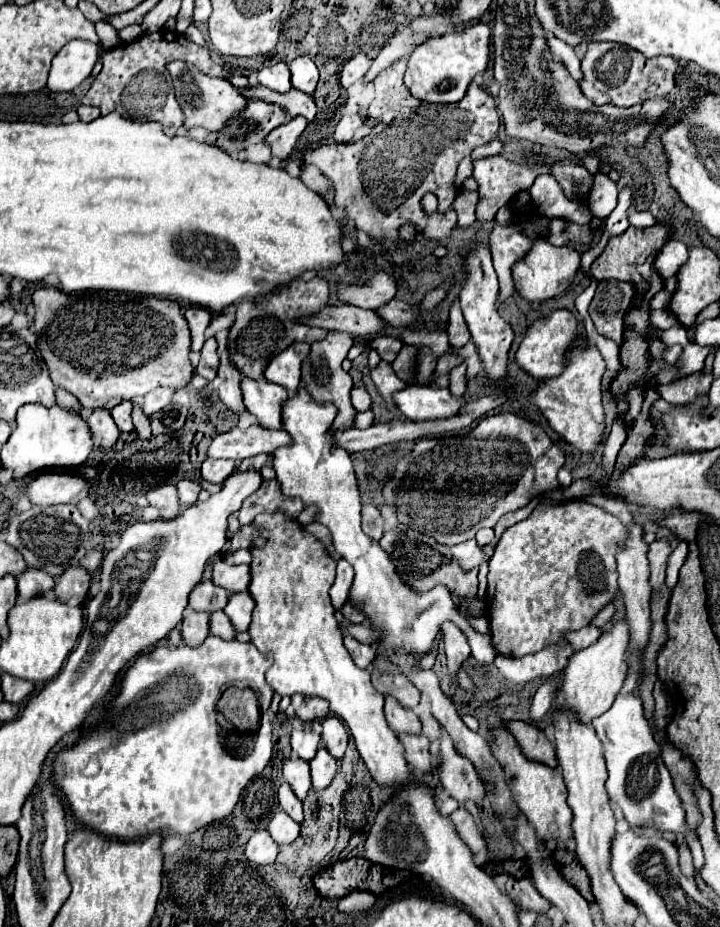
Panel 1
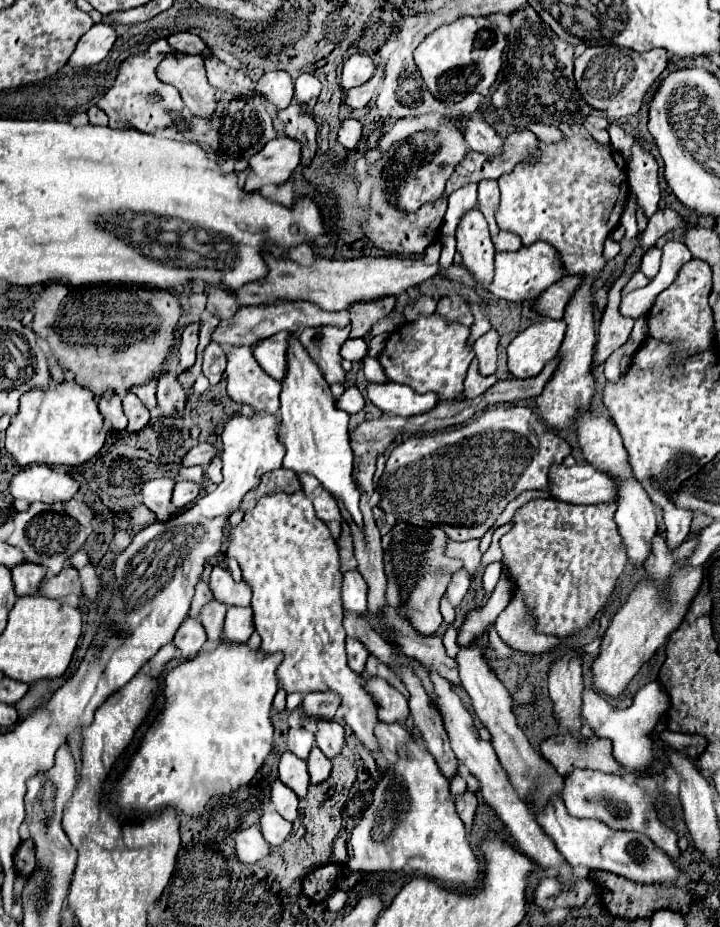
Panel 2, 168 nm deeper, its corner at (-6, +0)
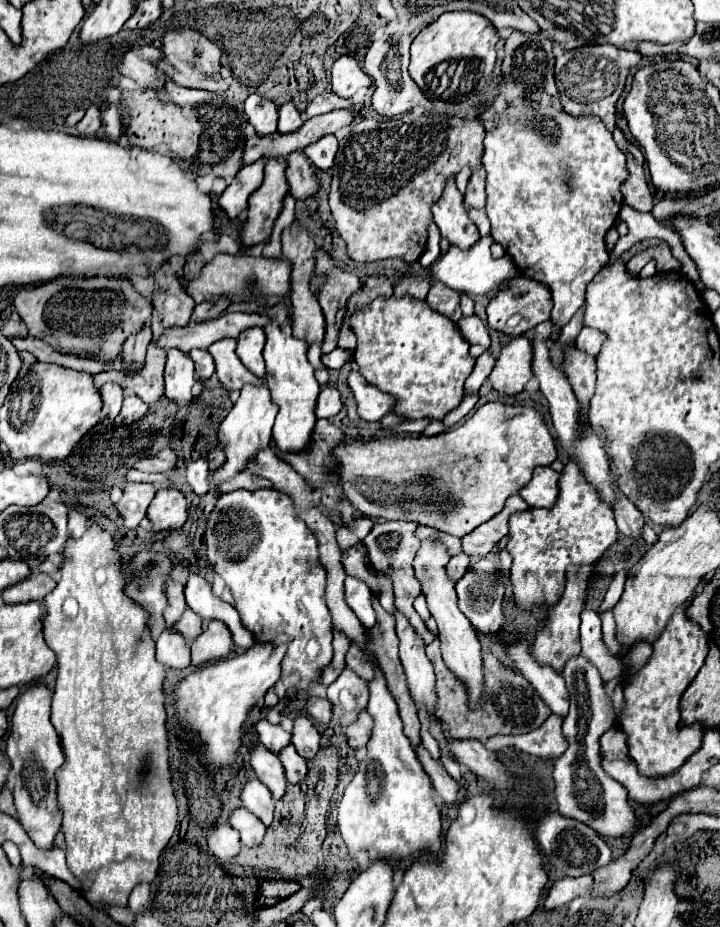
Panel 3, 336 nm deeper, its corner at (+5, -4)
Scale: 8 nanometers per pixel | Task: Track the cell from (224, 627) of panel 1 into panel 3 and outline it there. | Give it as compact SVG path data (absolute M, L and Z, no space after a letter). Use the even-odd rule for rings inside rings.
M185 610L181 620L175 624L175 630L179 630L189 642L193 642L193 638L197 638L197 634L201 634L201 630L203 630L203 620L197 618L197 614L193 614L193 610Z

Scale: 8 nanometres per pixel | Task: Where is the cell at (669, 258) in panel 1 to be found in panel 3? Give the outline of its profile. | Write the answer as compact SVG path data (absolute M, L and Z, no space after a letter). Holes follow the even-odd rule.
M583 328L579 338L577 338L577 348L591 354L591 356L597 356L601 352L601 342L605 340L605 334L601 334L601 330L593 330L593 328Z

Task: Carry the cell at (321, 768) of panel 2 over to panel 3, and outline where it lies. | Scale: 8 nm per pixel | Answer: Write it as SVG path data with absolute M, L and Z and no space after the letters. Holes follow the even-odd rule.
M289 744L281 754L279 754L285 774L287 774L287 782L289 784L297 784L307 776L307 760L301 758L297 754L297 750L293 750L293 744Z

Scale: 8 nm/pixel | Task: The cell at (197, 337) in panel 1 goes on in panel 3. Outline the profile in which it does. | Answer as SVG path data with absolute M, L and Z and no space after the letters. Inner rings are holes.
M181 350L167 352L167 366L165 366L165 396L175 400L179 408L187 406L193 398L195 386L195 366L189 354Z

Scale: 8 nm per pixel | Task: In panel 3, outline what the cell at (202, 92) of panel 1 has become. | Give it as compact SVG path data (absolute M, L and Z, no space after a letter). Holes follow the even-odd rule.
M153 46L133 48L123 56L123 60L119 64L119 72L123 76L133 78L141 88L165 90L167 74L163 70L159 70L157 62L161 62L161 50L157 50Z

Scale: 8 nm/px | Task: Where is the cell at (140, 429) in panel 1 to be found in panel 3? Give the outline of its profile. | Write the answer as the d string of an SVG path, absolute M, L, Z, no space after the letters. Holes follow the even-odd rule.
M147 324L141 332L133 334L129 338L129 342L125 342L123 346L123 360L127 364L127 368L123 370L123 374L139 374L141 368L145 366L145 352L147 352L147 346L151 342L151 326ZM133 364L137 368L133 368Z

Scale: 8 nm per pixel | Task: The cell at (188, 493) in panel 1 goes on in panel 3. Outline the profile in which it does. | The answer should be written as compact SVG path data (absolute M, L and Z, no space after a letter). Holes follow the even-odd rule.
M163 488L155 494L147 518L153 522L153 530L177 530L187 520L187 500L183 492L175 488Z

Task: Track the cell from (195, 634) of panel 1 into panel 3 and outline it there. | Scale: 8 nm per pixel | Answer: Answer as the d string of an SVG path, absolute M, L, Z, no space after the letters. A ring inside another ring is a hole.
M165 628L157 638L157 660L167 668L187 668L191 664L191 648L185 636L173 628Z

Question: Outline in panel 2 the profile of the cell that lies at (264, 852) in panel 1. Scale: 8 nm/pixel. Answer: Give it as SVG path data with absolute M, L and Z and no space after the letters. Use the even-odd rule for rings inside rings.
M260 826L244 828L236 834L236 856L242 864L254 864L266 858L270 852L268 842L264 842L260 834Z

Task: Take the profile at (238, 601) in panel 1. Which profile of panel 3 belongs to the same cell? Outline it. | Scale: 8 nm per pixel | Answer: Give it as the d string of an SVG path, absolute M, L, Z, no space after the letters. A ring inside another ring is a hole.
M211 620L207 628L191 644L191 664L201 666L207 662L217 662L227 658L233 648L233 636L225 630L223 622Z

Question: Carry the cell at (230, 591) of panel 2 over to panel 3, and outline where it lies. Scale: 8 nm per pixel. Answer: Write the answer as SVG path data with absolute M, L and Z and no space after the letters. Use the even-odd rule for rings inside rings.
M199 574L189 576L189 580L185 584L185 600L187 600L187 606L195 614L199 614L203 620L213 620L213 618L223 620L227 624L227 628L231 630L233 642L237 646L251 648L255 644L253 634L243 628L237 610L229 602L223 602L221 598L217 598L211 590L211 584L203 576L199 576Z

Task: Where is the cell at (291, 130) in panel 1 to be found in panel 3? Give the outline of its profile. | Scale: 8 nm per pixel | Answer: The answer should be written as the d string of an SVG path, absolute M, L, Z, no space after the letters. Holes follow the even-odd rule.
M261 158L253 164L245 164L243 168L239 168L231 184L221 194L219 206L227 212L229 218L235 218L241 210L245 210L249 196L261 186L261 180L265 178L265 162L267 158Z

